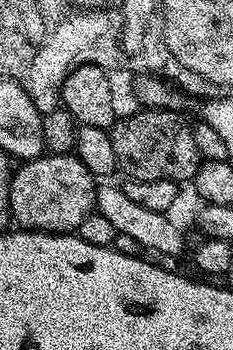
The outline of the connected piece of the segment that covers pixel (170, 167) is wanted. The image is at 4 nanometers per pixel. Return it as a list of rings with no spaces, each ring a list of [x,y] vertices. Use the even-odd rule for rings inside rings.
[[[142,108],[139,114],[130,114],[127,118],[119,117],[110,127],[112,148],[116,148],[118,170],[126,173],[130,180],[172,180],[179,184],[189,183],[200,165],[200,155],[196,148],[194,131],[191,123],[170,108]]]

